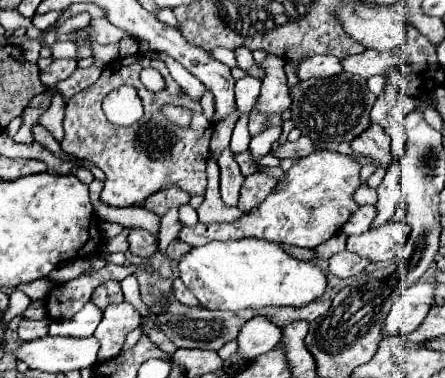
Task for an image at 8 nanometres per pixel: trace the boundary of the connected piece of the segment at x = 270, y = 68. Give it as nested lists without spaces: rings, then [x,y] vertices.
[[[268,55],[260,63],[260,67],[264,69],[264,77],[262,77],[262,93],[256,109],[264,111],[266,115],[282,115],[282,111],[286,111],[292,103],[286,85],[284,59],[276,55]]]

